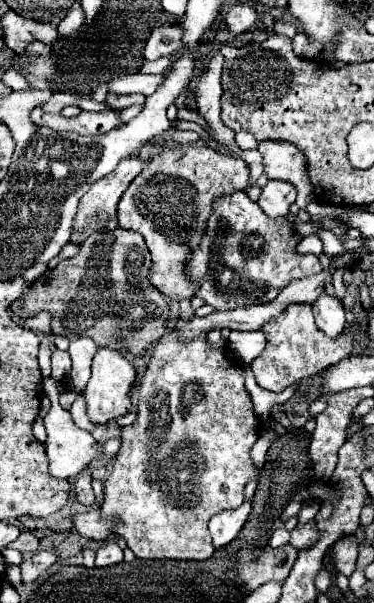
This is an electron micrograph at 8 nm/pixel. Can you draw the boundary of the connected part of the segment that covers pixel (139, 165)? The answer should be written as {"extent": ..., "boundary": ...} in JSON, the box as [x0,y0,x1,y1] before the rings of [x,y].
{"extent":[72,155,148,243],"boundary":[[[138,155],[134,157],[126,157],[118,163],[118,169],[114,169],[114,173],[98,179],[94,185],[90,185],[90,189],[82,195],[80,203],[78,203],[78,213],[74,219],[74,231],[72,231],[72,243],[82,243],[86,237],[90,237],[92,233],[98,231],[112,231],[118,227],[118,217],[116,217],[116,207],[118,201],[122,197],[122,193],[128,189],[128,185],[132,183],[132,179],[144,169],[144,163],[148,159],[140,159]]]}

